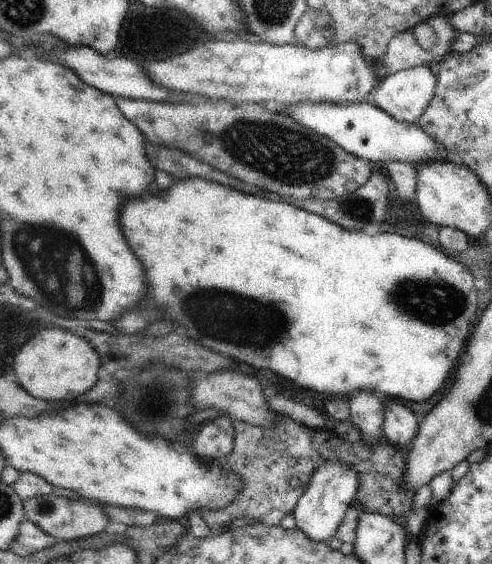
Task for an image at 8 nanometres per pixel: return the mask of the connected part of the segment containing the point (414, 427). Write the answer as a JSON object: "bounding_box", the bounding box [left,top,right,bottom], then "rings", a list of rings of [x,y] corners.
{"bounding_box":[383,399,419,449],"rings":[[[388,399],[385,403],[383,437],[395,448],[409,449],[417,436],[419,421],[403,405]]]}

